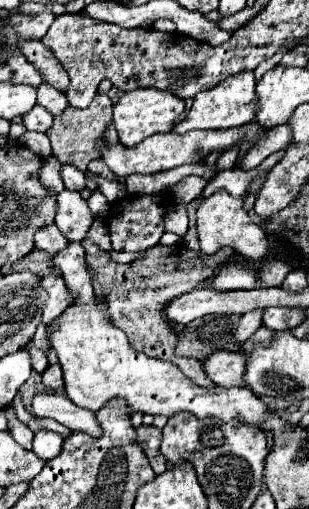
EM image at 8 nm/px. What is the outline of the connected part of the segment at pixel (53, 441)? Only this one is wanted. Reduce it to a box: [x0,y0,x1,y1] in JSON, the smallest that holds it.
[32,430,62,460]

